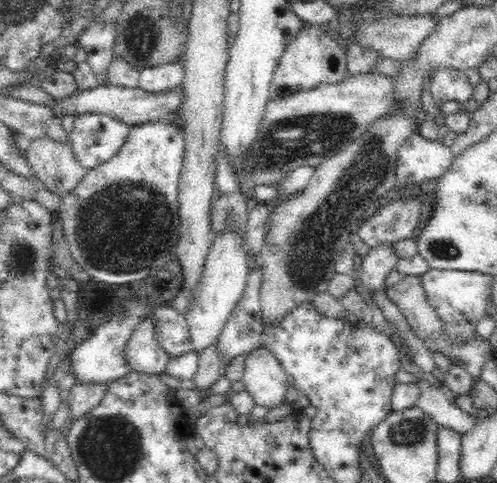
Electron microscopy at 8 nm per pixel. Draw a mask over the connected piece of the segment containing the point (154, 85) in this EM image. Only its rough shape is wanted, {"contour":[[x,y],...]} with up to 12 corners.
{"contour":[[181,60],[139,71],[138,88],[148,94],[174,92],[182,82]]}

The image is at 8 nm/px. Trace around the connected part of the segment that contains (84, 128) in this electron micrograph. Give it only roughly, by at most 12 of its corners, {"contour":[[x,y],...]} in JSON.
{"contour":[[108,115],[74,119],[69,144],[91,169],[118,152],[131,128]]}

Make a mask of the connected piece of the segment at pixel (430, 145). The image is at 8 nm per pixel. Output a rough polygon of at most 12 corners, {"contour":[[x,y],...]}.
{"contour":[[413,133],[397,150],[397,190],[440,179],[449,146]]}

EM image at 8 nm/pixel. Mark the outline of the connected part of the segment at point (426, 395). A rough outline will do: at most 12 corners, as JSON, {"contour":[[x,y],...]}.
{"contour":[[416,380],[415,406],[461,436],[481,422],[449,393]]}

